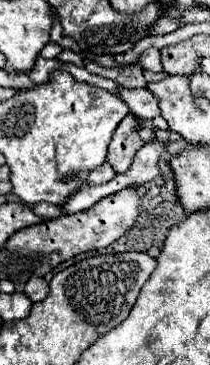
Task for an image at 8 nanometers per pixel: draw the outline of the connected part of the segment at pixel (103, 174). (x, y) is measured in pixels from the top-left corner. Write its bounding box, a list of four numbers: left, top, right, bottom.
[87,162,115,186]

